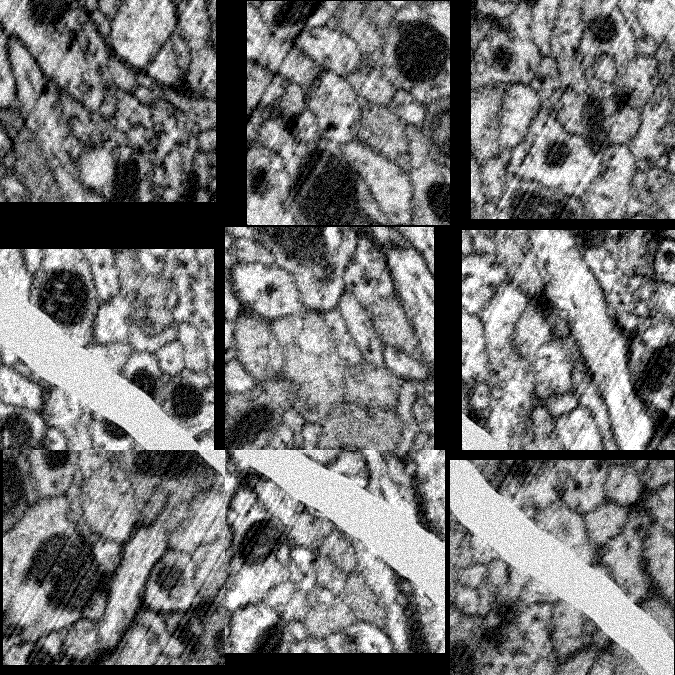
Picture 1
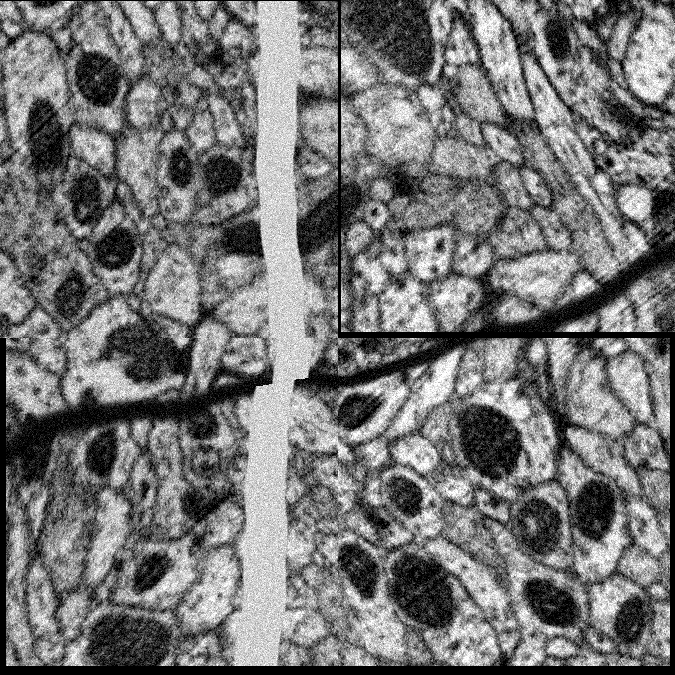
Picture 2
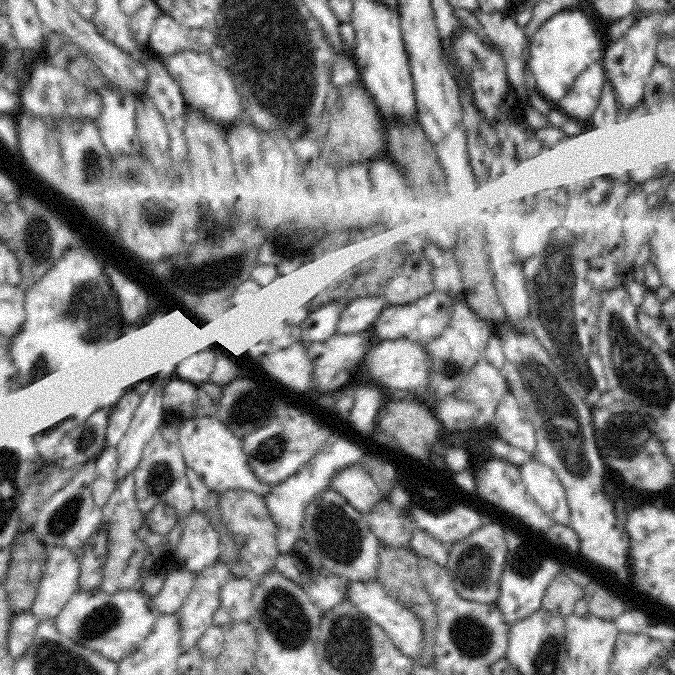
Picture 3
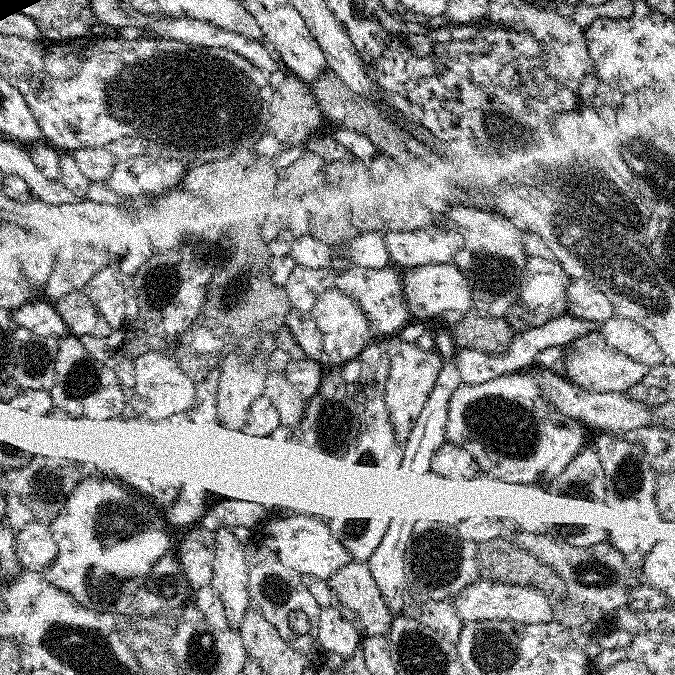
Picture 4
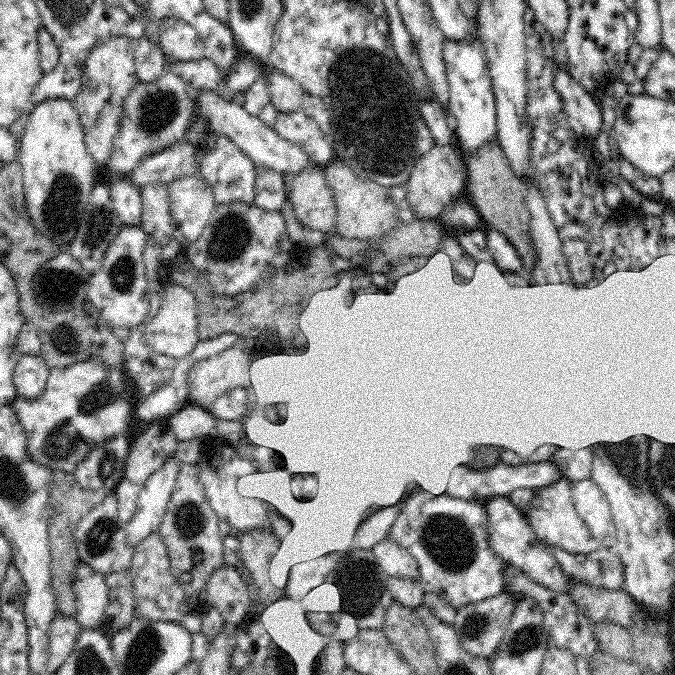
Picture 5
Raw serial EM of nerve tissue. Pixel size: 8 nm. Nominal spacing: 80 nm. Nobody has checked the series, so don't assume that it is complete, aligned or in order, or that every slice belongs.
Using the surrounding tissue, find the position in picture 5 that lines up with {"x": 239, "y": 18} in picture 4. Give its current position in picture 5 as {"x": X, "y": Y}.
{"x": 435, "y": 62}

